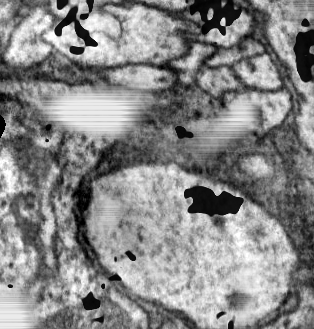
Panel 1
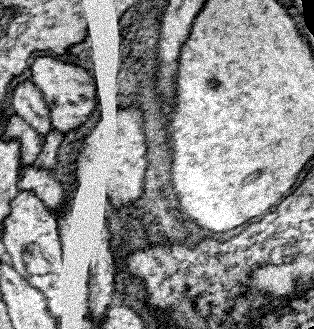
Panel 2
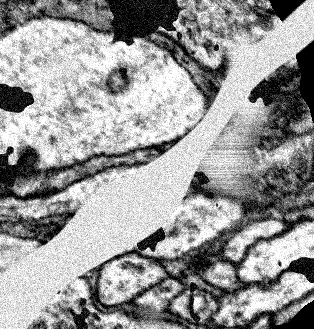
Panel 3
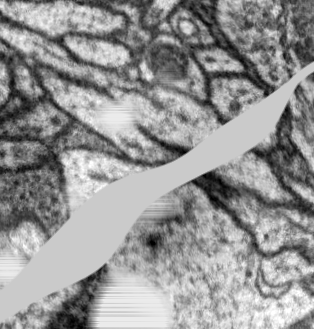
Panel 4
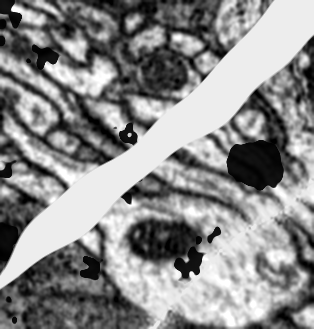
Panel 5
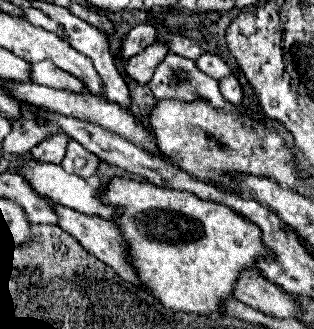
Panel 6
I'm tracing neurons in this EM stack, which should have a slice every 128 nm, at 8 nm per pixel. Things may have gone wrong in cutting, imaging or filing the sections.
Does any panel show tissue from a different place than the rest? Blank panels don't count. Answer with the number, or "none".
none

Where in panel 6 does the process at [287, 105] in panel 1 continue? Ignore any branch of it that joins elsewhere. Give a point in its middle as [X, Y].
[230, 87]

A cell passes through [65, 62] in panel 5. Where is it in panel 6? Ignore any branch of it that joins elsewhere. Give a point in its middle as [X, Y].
[44, 73]

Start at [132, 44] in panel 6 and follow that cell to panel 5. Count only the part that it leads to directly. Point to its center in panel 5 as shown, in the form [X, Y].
[136, 21]

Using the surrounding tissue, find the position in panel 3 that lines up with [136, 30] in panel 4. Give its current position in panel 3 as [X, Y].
[241, 271]

